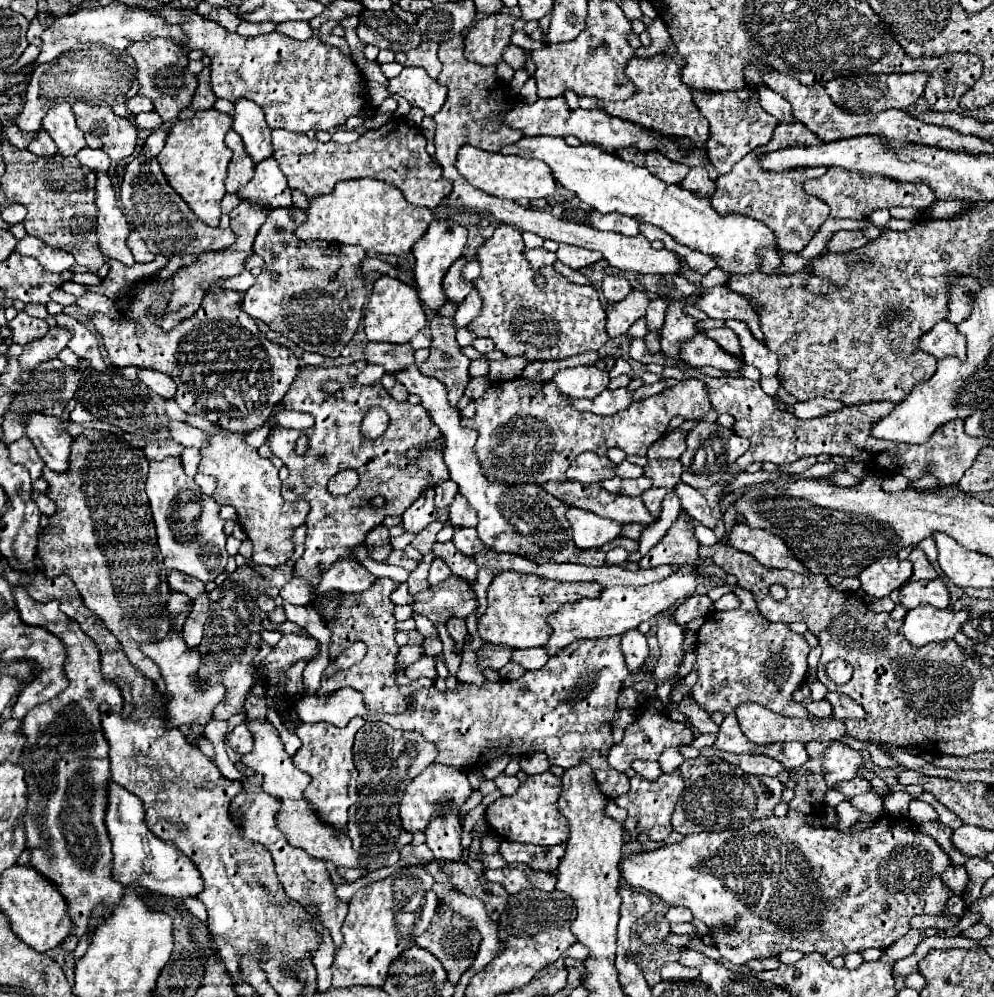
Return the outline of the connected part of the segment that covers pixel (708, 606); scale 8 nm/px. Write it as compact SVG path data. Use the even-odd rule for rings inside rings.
M692 594L690 598L686 598L674 612L674 618L684 626L690 620L698 618L698 616L706 616L708 612L714 610L714 602L706 596L706 594Z

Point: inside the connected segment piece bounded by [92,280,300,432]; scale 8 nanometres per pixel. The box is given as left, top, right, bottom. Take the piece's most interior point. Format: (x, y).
(242, 375)

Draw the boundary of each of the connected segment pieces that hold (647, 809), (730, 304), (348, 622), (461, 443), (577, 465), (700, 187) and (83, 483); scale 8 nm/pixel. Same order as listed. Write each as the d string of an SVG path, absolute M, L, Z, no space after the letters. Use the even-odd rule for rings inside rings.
M672 772L672 774L662 774L658 780L650 782L642 776L634 776L630 778L630 790L628 794L624 796L618 796L614 802L628 810L628 816L634 816L638 818L638 834L640 832L646 832L650 834L650 840L666 840L672 832L672 826L670 826L670 816L674 812L674 806L676 806L676 800L680 796L680 792L684 790L684 780L680 776L680 772Z
M716 286L704 292L702 298L692 302L696 308L704 310L710 318L722 318L722 320L740 320L748 326L752 336L760 342L764 342L764 334L758 326L758 314L752 310L748 300L736 292L732 292L728 286Z
M376 578L376 582L364 590L364 592L350 592L340 596L340 606L336 610L336 618L326 624L330 630L330 666L324 670L322 686L316 690L316 696L324 696L330 692L336 692L342 686L350 686L364 694L366 706L374 712L386 712L386 714L400 714L406 710L408 702L400 694L396 682L394 682L394 664L398 654L398 644L394 642L396 634L396 618L394 618L394 604L390 600L390 594L400 586L400 582L394 582L390 578ZM354 642L366 644L366 656L362 662L346 668L346 670L334 670L332 662Z
M418 368L404 370L396 374L400 382L406 386L410 394L420 396L420 404L426 408L428 416L434 420L434 424L442 430L446 438L444 448L444 462L450 470L450 480L454 480L460 486L460 494L468 500L468 504L478 512L478 536L484 542L486 548L496 552L508 552L518 554L524 558L546 558L552 562L576 562L586 566L600 566L604 564L606 552L602 548L590 548L578 552L572 530L566 520L568 506L560 502L558 498L550 496L548 492L540 490L536 484L508 484L508 482L490 482L480 462L474 454L474 444L478 438L478 432L472 428L466 428L460 424L460 410L450 404L446 386L438 382L436 378L428 378L420 374Z
M594 452L580 454L568 468L566 474L570 480L580 480L584 484L596 484L604 478L614 478L614 462L610 462L606 456L598 456Z
M692 168L688 172L688 176L682 180L680 184L684 190L690 190L694 194L700 194L700 198L710 198L716 190L716 182L708 178L708 170L706 168Z
M96 430L90 436L76 438L72 444L72 470L68 470L68 474L56 474L44 468L44 480L50 484L46 494L56 504L56 512L50 516L48 526L38 536L38 558L48 578L56 578L60 574L72 578L84 600L84 606L88 606L118 638L122 650L126 650L128 660L158 686L158 692L164 692L166 686L160 676L160 668L156 668L148 656L140 654L140 644L164 640L172 630L166 612L170 598L170 586L166 580L168 570L158 550L152 510L144 492L146 476L148 460L144 452L130 446L126 440Z

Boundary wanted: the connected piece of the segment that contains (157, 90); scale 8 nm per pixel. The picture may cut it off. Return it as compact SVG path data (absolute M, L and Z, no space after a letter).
M154 38L152 42L134 42L132 46L128 46L126 50L138 64L138 84L140 84L140 92L142 96L150 98L156 106L156 112L168 122L174 120L178 116L180 110L184 110L196 92L196 76L188 70L188 56L182 50L182 46L176 42L168 42L168 40L160 40Z

